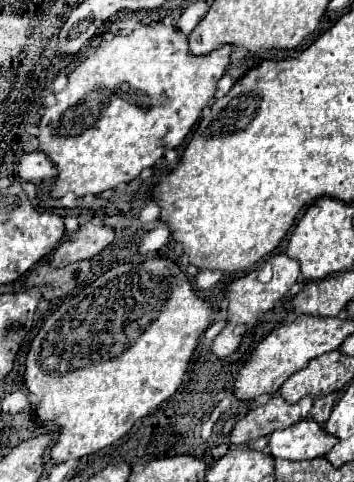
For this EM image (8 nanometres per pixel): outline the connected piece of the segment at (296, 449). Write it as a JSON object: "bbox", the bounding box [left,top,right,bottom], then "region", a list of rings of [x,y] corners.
{"bbox":[269,420,337,460],"region":[[[301,420],[285,430],[275,430],[269,436],[269,448],[275,458],[285,460],[311,460],[319,458],[337,444],[317,422]]]}

